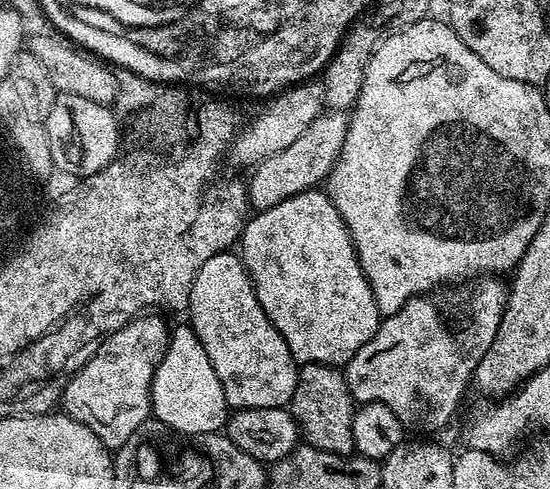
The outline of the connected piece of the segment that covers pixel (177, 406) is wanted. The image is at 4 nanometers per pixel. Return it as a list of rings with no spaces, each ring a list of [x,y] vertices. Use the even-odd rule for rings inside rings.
[[[183,323],[170,330],[167,350],[151,380],[151,411],[158,424],[187,439],[218,434],[227,424],[229,406],[225,391],[221,391],[221,379],[217,379],[217,371],[213,371],[213,363],[209,363],[209,355],[205,355],[205,347],[201,347],[190,324]]]

